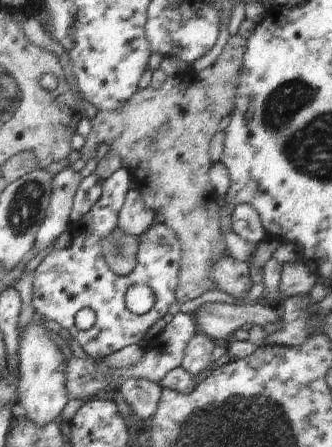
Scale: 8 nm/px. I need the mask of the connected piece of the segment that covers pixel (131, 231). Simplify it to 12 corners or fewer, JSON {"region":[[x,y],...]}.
{"region":[[132,187],[117,224],[132,237],[148,231],[156,215]]}

